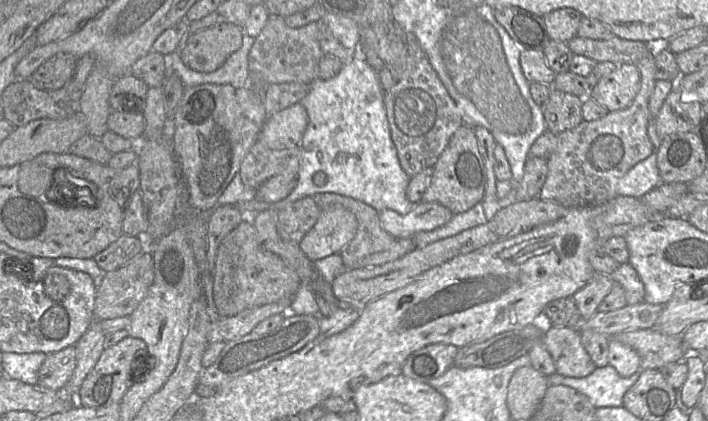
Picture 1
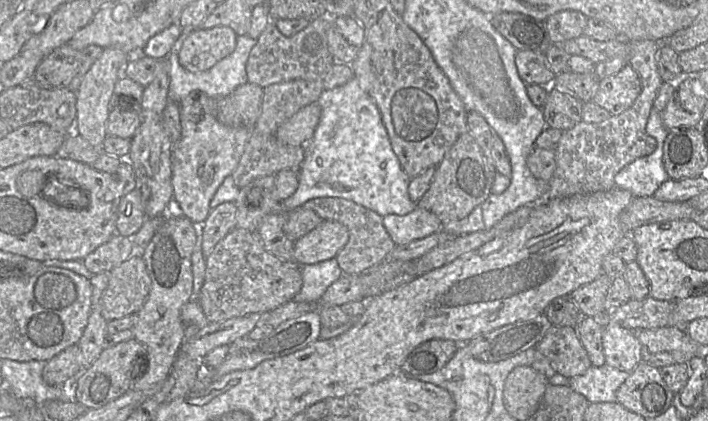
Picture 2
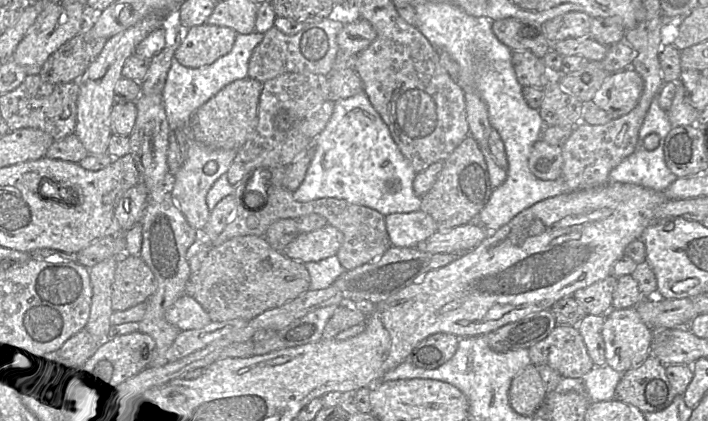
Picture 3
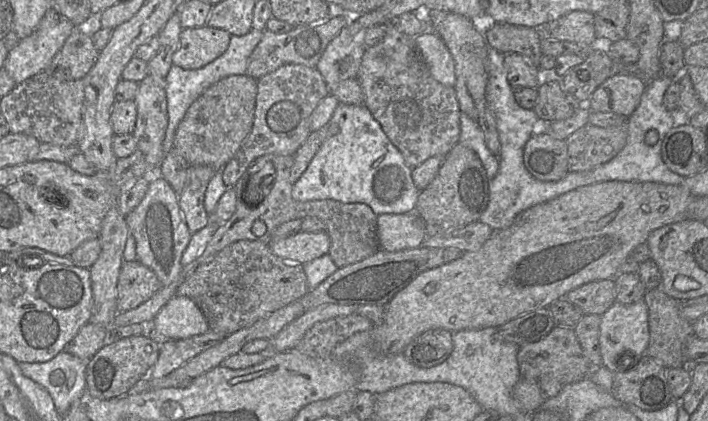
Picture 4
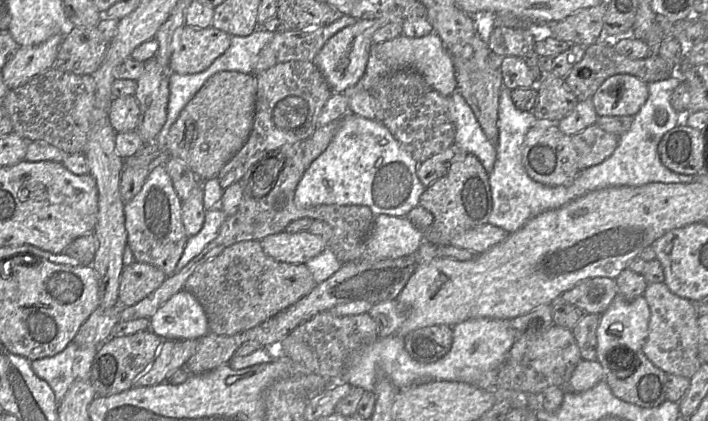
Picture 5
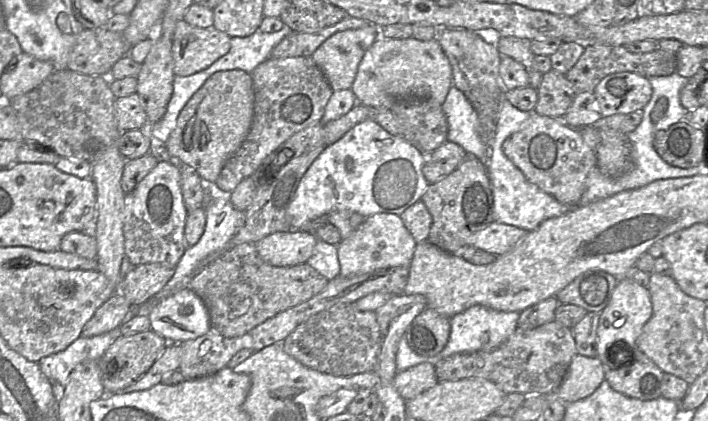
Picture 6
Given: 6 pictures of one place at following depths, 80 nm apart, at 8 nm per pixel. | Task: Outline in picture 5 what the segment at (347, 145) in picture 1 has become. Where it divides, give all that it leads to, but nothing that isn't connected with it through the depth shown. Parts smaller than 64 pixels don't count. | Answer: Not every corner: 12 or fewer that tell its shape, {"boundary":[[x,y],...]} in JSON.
{"boundary":[[347,112],[294,203],[407,217],[425,187],[382,123]]}

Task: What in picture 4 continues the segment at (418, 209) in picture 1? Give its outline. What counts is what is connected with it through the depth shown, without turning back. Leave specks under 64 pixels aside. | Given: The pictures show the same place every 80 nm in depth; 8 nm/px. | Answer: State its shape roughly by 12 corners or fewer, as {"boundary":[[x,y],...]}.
{"boundary":[[416,213],[378,215],[380,250],[419,248],[425,224]]}

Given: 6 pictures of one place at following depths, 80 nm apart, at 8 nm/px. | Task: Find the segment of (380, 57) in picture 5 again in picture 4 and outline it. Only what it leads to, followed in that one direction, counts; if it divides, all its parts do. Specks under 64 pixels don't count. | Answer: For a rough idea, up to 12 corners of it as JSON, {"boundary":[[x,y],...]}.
{"boundary":[[440,36],[413,38],[432,77],[456,83],[454,60]]}

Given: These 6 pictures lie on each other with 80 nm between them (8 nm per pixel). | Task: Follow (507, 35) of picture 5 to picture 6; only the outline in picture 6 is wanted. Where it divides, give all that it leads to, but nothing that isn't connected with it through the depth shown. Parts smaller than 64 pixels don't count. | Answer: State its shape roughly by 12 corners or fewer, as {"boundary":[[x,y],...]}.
{"boundary":[[501,36],[496,48],[522,64],[529,86],[537,89],[542,75],[536,68],[530,40]]}

